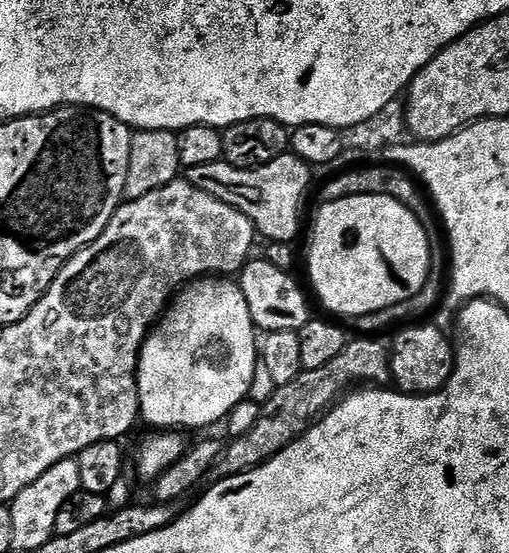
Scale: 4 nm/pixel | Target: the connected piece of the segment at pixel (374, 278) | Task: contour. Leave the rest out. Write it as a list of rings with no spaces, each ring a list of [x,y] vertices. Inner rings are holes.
[[[361,195],[360,197],[344,197],[340,201],[332,201],[331,203],[323,202],[321,206],[322,208],[314,215],[314,236],[310,239],[310,283],[314,286],[319,301],[331,311],[331,313],[329,312],[331,316],[350,315],[349,317],[357,317],[359,315],[371,315],[377,311],[388,309],[392,305],[400,305],[404,301],[416,297],[416,293],[420,293],[424,289],[427,279],[430,278],[430,268],[432,266],[430,239],[426,236],[427,228],[404,204],[387,195]]]

